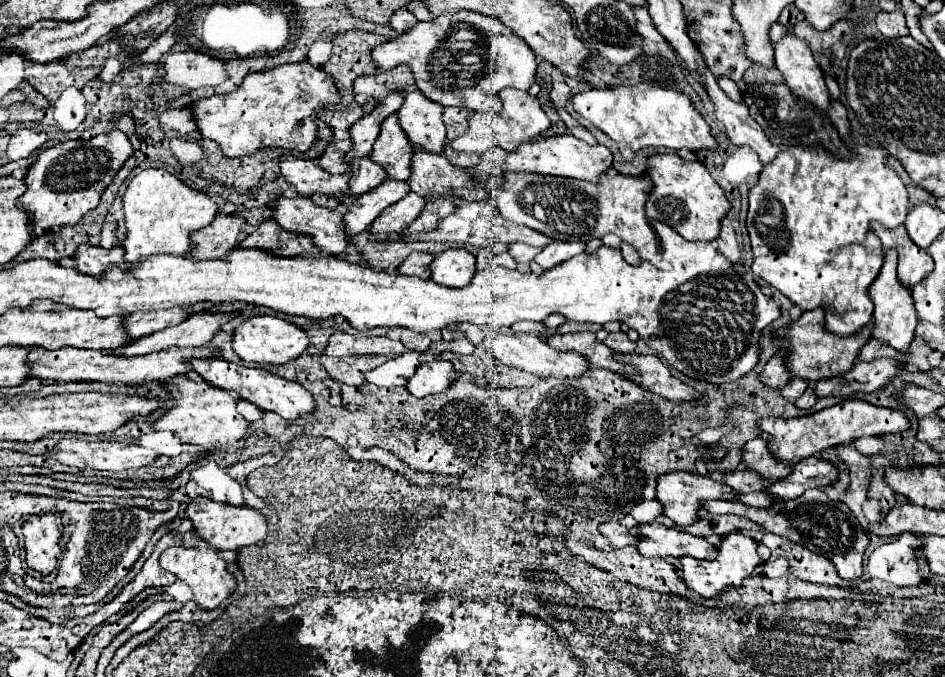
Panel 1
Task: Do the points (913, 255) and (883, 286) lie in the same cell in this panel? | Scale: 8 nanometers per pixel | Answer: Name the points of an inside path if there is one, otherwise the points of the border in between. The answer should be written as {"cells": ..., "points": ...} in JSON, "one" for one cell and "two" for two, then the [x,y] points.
{"cells":"two","points":[[884,255],[887,255],[887,252],[889,252],[889,250],[892,249],[895,249],[897,251],[897,276],[899,284],[911,291]]}

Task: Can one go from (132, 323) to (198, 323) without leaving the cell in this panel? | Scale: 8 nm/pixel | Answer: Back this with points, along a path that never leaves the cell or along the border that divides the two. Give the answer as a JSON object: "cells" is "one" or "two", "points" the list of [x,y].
{"cells":"two","points":[[132,341],[153,334],[153,332],[160,332],[161,330],[176,326],[194,313]]}

